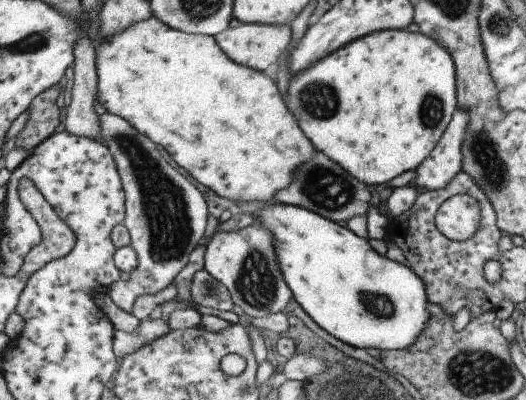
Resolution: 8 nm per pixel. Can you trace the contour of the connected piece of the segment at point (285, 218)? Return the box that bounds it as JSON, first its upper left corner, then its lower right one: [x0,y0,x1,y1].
[252,202,429,350]

